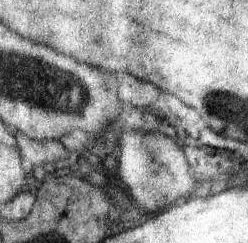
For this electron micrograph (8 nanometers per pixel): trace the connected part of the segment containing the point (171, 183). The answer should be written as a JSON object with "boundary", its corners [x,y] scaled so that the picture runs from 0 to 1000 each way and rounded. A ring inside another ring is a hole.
{"boundary":[[[512,539],[496,609],[476,638],[488,675],[484,733],[512,741],[544,815],[609,872],[641,872],[706,840],[714,823],[762,815],[794,790],[794,741],[770,716],[770,675],[746,642],[746,617],[665,551]]]}

